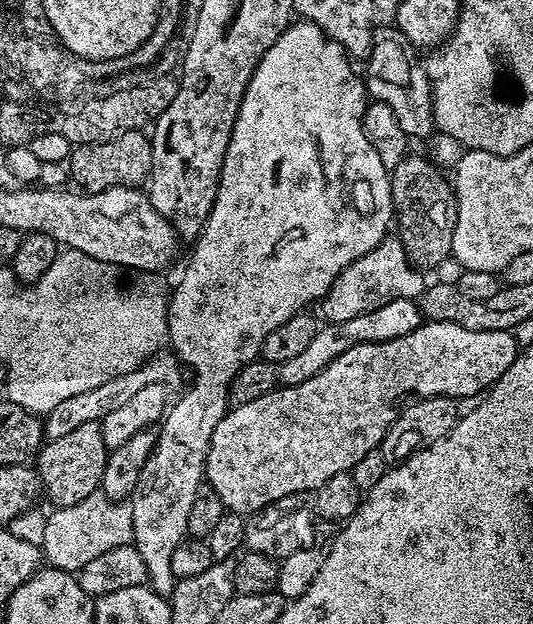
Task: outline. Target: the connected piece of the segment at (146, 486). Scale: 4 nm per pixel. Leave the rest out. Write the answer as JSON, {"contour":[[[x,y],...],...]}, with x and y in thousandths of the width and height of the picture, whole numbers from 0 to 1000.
{"contour":[[[572,32],[553,34],[538,42],[518,71],[493,90],[473,128],[462,138],[460,154],[454,157],[452,179],[447,183],[445,199],[439,202],[424,255],[417,264],[417,287],[409,290],[409,313],[402,322],[394,349],[379,373],[362,389],[362,394],[366,393],[364,409],[358,410],[356,421],[351,423],[349,434],[343,436],[341,447],[334,452],[334,460],[323,465],[317,473],[319,498],[311,502],[319,527],[315,548],[321,556],[326,553],[323,556],[325,566],[338,575],[340,585],[349,590],[356,587],[366,606],[364,619],[351,625],[349,633],[334,646],[328,643],[306,668],[300,678],[304,691],[298,688],[293,696],[289,729],[281,732],[278,744],[270,744],[266,768],[259,771],[257,796],[248,804],[251,821],[251,867],[248,872],[259,880],[274,905],[278,938],[295,952],[317,955],[326,946],[330,928],[319,909],[323,885],[330,885],[334,873],[351,861],[353,827],[360,821],[360,808],[368,801],[368,795],[383,779],[386,732],[390,731],[390,718],[398,712],[398,692],[405,692],[405,679],[413,679],[413,673],[435,651],[432,627],[439,604],[467,580],[475,580],[486,572],[495,545],[505,535],[518,532],[518,526],[525,526],[525,519],[559,508],[561,503],[582,494],[589,482],[591,489],[598,481],[610,478],[630,446],[657,423],[675,417],[690,404],[698,404],[734,373],[739,356],[739,329],[735,327],[732,274],[720,269],[720,263],[713,263],[713,250],[705,250],[705,237],[698,237],[698,231],[683,212],[679,188],[687,178],[690,152],[681,127],[677,123],[672,127],[664,120],[664,112],[657,104],[660,99],[649,79],[630,63],[617,61],[591,35]]]}

